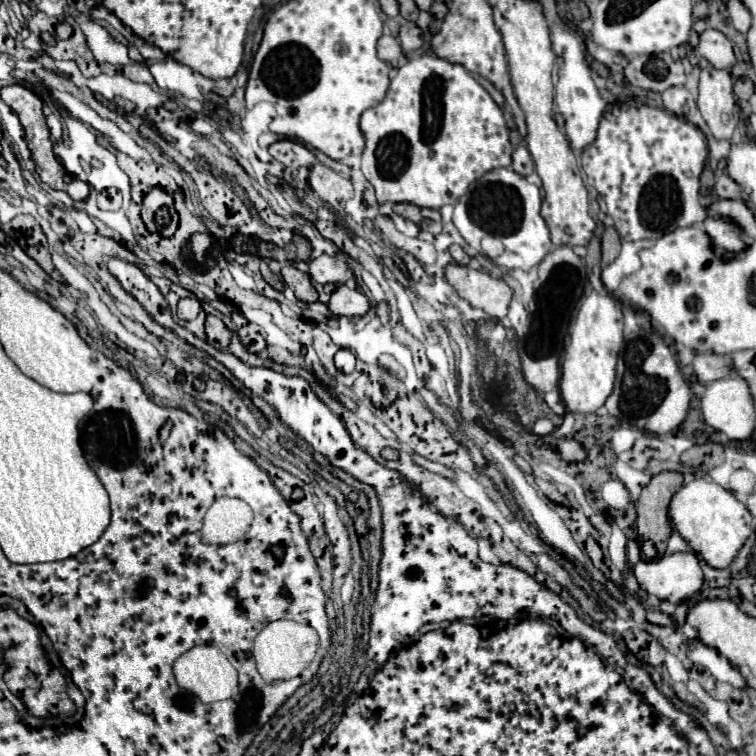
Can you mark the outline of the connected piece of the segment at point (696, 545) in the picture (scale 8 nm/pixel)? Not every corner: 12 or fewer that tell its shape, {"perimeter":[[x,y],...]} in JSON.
{"perimeter":[[709,478],[669,504],[673,528],[711,568],[727,568],[751,514]]}

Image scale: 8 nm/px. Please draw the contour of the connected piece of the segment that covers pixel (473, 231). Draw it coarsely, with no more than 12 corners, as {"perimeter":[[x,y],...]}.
{"perimeter":[[495,168],[459,198],[453,224],[493,264],[531,270],[551,250],[541,192]]}

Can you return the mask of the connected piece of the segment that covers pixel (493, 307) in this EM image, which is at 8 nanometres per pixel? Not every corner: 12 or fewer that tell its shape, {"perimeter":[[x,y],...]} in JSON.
{"perimeter":[[459,264],[445,276],[491,320],[507,316],[513,294],[501,278]]}

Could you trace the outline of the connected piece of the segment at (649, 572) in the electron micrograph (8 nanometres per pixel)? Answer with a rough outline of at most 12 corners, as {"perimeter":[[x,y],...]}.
{"perimeter":[[693,552],[641,560],[633,574],[647,594],[673,604],[703,586]]}

